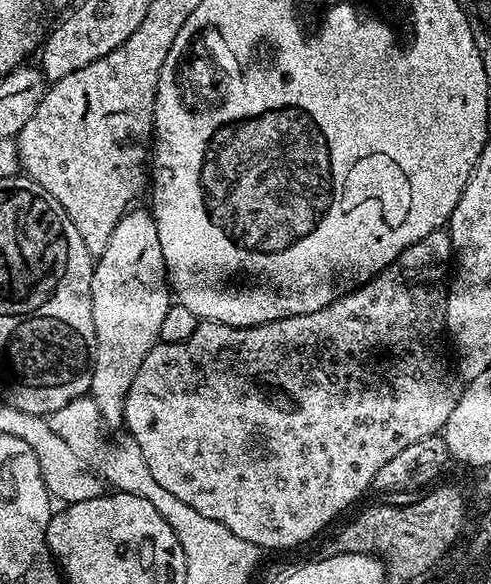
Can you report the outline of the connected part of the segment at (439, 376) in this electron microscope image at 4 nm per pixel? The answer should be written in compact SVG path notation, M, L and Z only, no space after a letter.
M445 229L434 230L428 236L421 238L416 244L408 247L391 266L385 266L370 281L363 282L361 286L341 295L335 302L326 306L320 312L281 318L275 322L265 322L259 326L229 326L228 324L202 320L199 321L198 326L194 329L194 335L187 338L184 342L159 341L144 356L136 376L130 381L130 387L126 392L126 400L122 403L124 425L136 440L136 444L140 444L140 452L144 452L144 464L148 464L148 472L152 472L152 480L156 480L156 484L160 484L160 488L164 488L164 492L172 492L172 496L176 496L176 500L188 504L188 508L196 508L196 512L200 512L200 516L211 517L212 520L219 521L220 524L226 525L236 536L250 541L252 545L261 548L263 551L286 550L289 546L298 546L301 542L306 542L309 538L316 537L345 506L352 505L366 489L369 491L373 487L376 472L380 468L384 468L384 464L388 464L388 460L392 460L392 456L397 456L400 452L404 452L404 448L408 448L408 444L416 444L417 442L423 442L426 438L435 437L445 427L448 416L452 416L452 408L456 408L458 398L463 392L463 387L460 385L457 373L452 369L451 359L449 362L446 359L445 352L438 350L438 345L441 344L442 338L444 342L444 331L446 330L446 291L448 286L444 279L451 269L451 258L452 251L450 249L449 233Z

